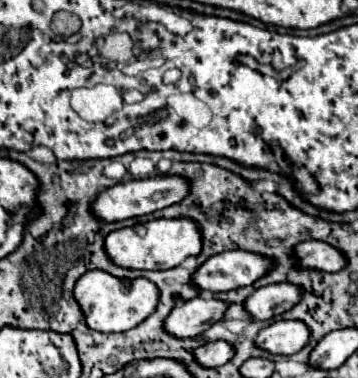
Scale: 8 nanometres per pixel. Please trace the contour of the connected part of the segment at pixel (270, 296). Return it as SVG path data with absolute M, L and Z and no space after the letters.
M271 284L245 298L243 308L253 320L271 320L301 300L301 288L293 284Z

